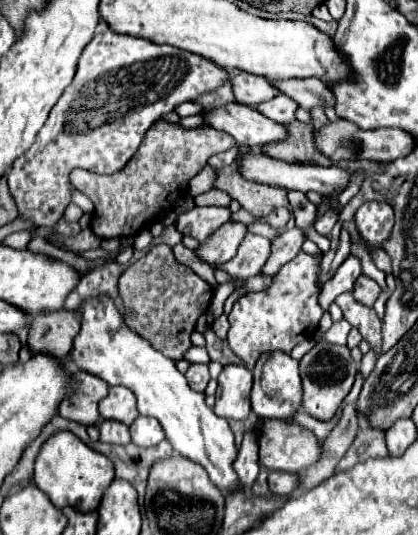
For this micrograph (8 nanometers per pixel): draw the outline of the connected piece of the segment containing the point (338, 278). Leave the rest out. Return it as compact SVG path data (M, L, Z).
M347 257L343 261L343 265L335 271L335 275L323 283L323 289L319 293L319 305L323 311L329 311L329 305L335 301L337 295L351 291L355 279L361 275L361 267L359 267L359 259L357 257Z

